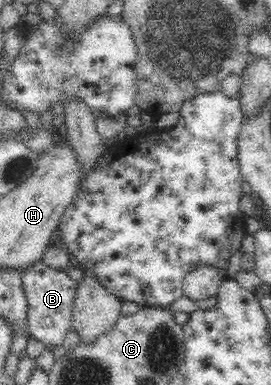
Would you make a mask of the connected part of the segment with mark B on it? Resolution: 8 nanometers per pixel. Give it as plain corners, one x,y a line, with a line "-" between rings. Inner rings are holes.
42,260
23,270
22,289
28,306
27,324
30,337
45,343
48,348
56,349
62,345
66,331
73,327
73,301
78,285
79,282
72,279
66,271
54,269

